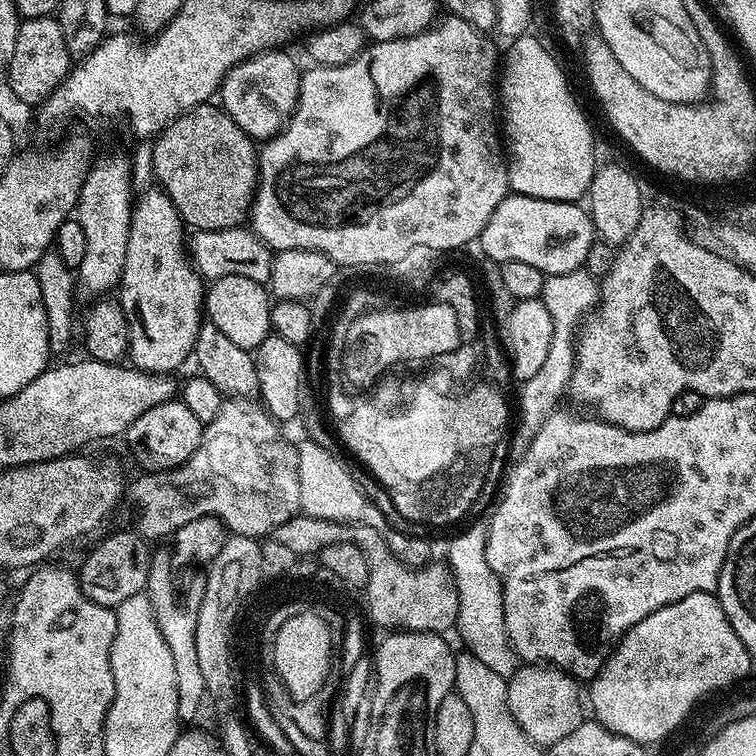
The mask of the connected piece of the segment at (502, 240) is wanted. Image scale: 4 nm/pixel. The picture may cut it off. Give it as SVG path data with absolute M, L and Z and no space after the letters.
M511 193L494 210L490 222L483 228L478 246L496 264L525 262L542 270L546 276L556 278L558 274L583 267L595 238L591 215L579 203Z

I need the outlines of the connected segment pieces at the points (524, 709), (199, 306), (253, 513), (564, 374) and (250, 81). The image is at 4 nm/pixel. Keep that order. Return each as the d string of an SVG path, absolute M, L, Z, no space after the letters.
M528 662L517 670L508 680L509 710L514 716L515 722L522 730L534 741L535 744L547 746L554 742L562 742L566 734L578 730L578 726L583 724L586 719L586 704L580 701L581 681L575 676L569 676L567 672L560 668L551 667L543 662Z
M159 186L145 187L135 197L130 222L130 242L126 242L126 266L120 275L119 292L118 303L128 323L126 356L131 367L141 372L175 373L175 368L182 367L184 359L193 355L196 335L202 323L206 284L190 263L186 251L186 225L174 202L170 202L168 195Z
M228 398L223 401L214 414L214 418L204 425L198 450L190 454L186 462L167 472L148 472L140 474L136 481L131 481L130 496L136 507L135 531L141 537L149 536L152 540L171 537L186 522L194 518L213 516L224 523L229 533L238 536L264 538L268 532L275 533L282 522L300 512L300 495L298 494L298 454L297 445L291 444L280 433L281 425L269 416L263 403L252 398Z
M558 282L545 283L543 302L547 306L554 321L553 337L550 340L549 353L546 354L544 365L534 374L533 378L521 383L520 390L520 434L524 440L529 440L541 429L542 422L557 409L558 400L565 395L569 378L572 376L575 364L575 341L585 315L597 304L600 296L599 287L582 288L575 300L575 290L562 289Z
M288 50L259 52L238 62L220 84L219 103L241 130L256 142L277 136L296 109L302 68L296 65L290 53L284 51Z

